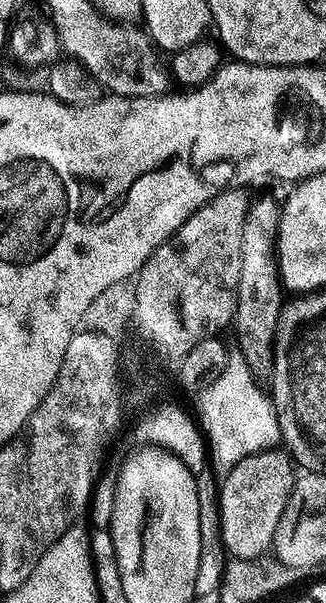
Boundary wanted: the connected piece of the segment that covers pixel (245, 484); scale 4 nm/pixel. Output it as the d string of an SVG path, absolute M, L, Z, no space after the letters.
M269 448L257 451L255 454L250 454L244 460L240 460L240 464L236 464L227 472L220 482L220 507L221 507L221 532L222 543L225 546L225 553L229 555L231 559L235 558L256 558L265 555L267 551L274 545L274 533L276 528L280 524L280 516L284 516L284 508L288 504L288 496L292 492L294 487L294 480L296 477L296 466L292 461L289 453L283 452L278 448Z

